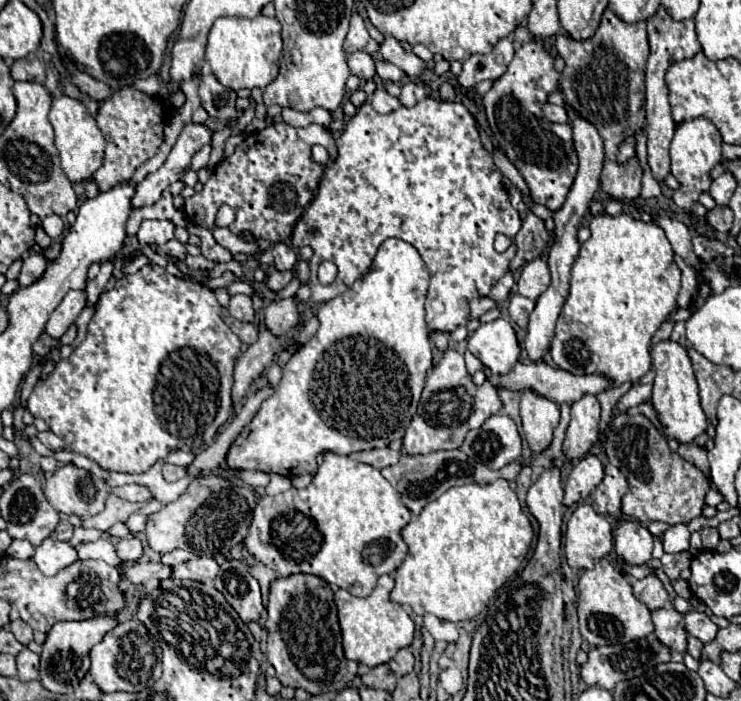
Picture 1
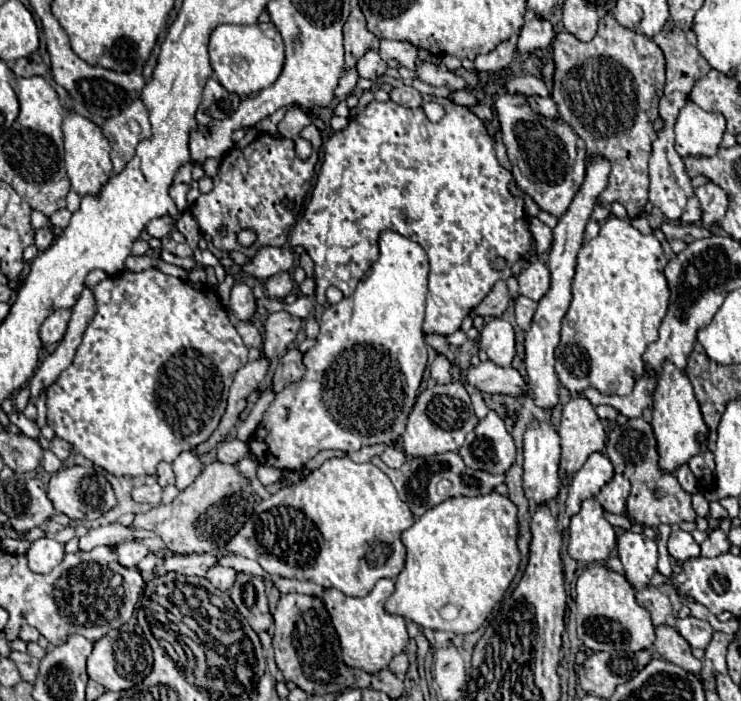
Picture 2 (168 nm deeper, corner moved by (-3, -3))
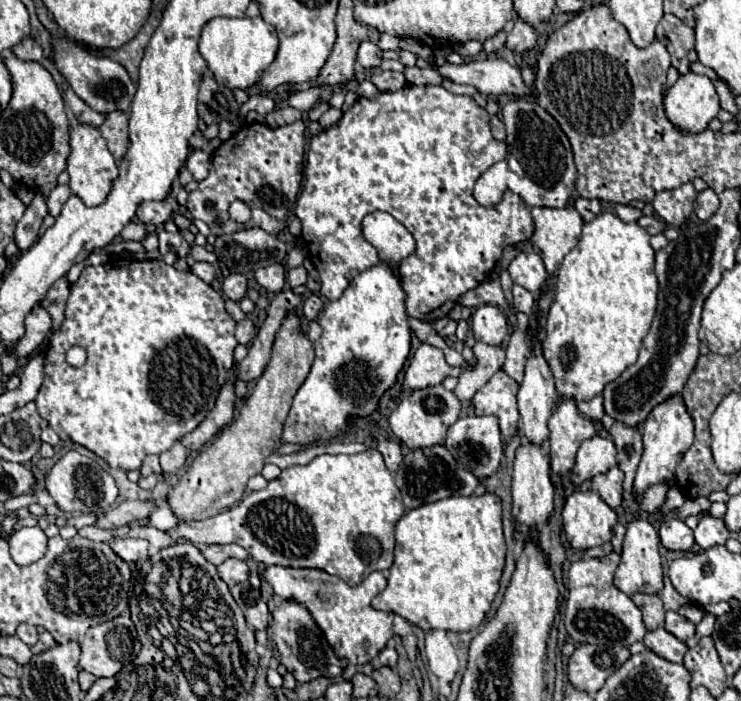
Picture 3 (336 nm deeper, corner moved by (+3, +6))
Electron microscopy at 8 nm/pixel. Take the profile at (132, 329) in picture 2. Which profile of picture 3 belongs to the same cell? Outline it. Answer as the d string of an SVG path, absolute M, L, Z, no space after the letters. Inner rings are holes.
M118 257L118 259L110 259L108 263L98 265L98 267L86 267L82 271L80 279L74 285L70 285L70 297L66 303L66 319L64 319L62 327L50 335L50 345L46 351L46 369L44 369L46 377L38 391L38 397L36 397L38 413L42 419L48 421L48 425L60 437L64 437L64 433L66 433L74 443L78 443L78 445L90 449L92 453L96 453L98 457L102 457L110 467L120 467L124 471L140 469L146 455L150 455L150 453L160 455L160 453L168 451L186 433L194 431L206 419L208 411L212 411L218 391L226 383L228 373L234 367L234 347L238 345L238 341L234 337L234 325L236 325L236 321L226 313L222 295L216 293L208 283L204 283L192 271L176 271L172 265L166 265L160 259L138 261L134 257ZM74 345L80 345L88 353L88 359L82 367L72 367L64 359L66 351Z

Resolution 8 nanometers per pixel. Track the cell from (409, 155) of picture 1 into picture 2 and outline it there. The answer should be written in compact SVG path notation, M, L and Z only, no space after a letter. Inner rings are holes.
M422 96L424 102L440 102L444 108L446 108L446 116L440 120L440 122L430 122L424 114L422 108L406 108L406 106L400 106L400 104L394 104L392 100L388 102L376 102L372 100L354 120L350 120L350 124L332 134L326 144L324 144L324 158L322 158L322 166L320 166L320 174L316 178L316 186L312 190L312 198L302 214L302 218L294 224L292 228L292 234L290 234L290 242L292 246L304 246L306 252L310 254L310 258L314 260L316 264L316 274L314 274L314 280L316 280L316 302L320 302L322 306L328 306L328 300L326 300L326 290L330 286L336 286L342 290L342 294L348 298L358 280L366 274L366 270L376 262L379 257L378 236L382 230L394 230L394 232L400 232L402 236L408 236L412 240L416 240L428 254L428 260L430 260L430 274L428 274L428 296L426 296L426 316L424 316L424 324L422 324L422 330L424 334L442 334L442 336L448 336L448 334L454 334L462 320L486 298L486 294L492 290L492 286L504 278L508 280L512 274L510 274L510 268L512 264L530 250L530 244L532 244L532 234L530 234L530 228L528 228L528 220L526 220L526 212L524 212L524 200L522 196L514 196L510 194L508 190L508 184L512 180L512 174L510 170L506 170L504 166L500 166L498 158L496 158L496 152L494 152L494 142L492 142L492 136L488 134L484 122L474 114L470 112L470 108L466 106L458 106L446 98L436 98L436 96ZM496 258L504 258L506 266L504 270L494 270L492 268L492 260Z

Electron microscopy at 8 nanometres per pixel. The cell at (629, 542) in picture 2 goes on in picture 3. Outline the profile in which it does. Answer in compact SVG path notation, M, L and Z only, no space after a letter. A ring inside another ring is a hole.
M632 521L626 525L622 561L616 569L614 585L626 595L634 593L658 593L662 589L662 559L660 559L660 537L658 531L648 521Z

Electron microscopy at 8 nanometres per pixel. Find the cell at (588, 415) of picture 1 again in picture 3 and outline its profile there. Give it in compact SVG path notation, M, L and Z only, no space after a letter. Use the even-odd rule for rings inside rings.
M572 397L564 399L560 407L552 413L548 429L550 429L550 467L558 475L568 473L572 469L580 443L596 435L594 423L578 411L576 399Z

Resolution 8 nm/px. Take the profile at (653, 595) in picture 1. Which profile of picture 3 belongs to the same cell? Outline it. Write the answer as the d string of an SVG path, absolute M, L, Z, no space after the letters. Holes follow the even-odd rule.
M636 593L632 595L632 601L640 607L644 615L644 625L646 629L658 629L664 625L664 605L658 595L648 595L648 593Z

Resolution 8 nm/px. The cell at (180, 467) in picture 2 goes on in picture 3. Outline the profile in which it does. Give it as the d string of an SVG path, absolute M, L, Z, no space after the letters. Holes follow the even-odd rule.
M176 441L166 453L162 453L160 455L160 465L162 465L162 473L164 475L174 475L174 473L178 473L182 467L184 467L184 463L186 463L186 447L180 443L180 441Z

